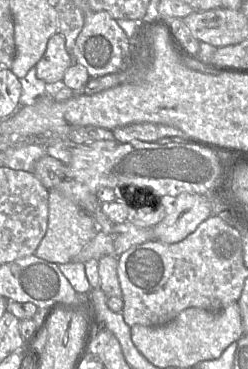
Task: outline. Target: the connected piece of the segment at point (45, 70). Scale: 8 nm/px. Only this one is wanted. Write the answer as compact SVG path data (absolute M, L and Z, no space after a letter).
M55 33L49 38L45 53L35 65L36 77L48 85L58 83L74 62L72 55L66 50L64 37Z

